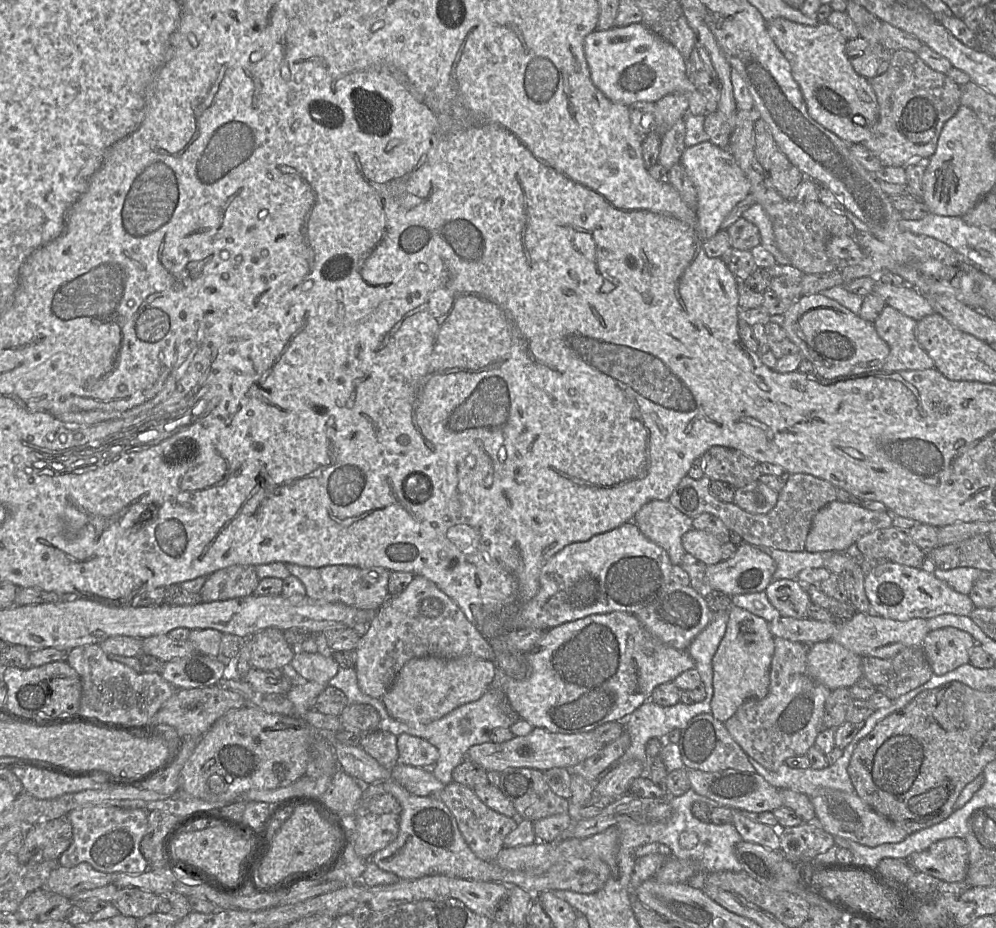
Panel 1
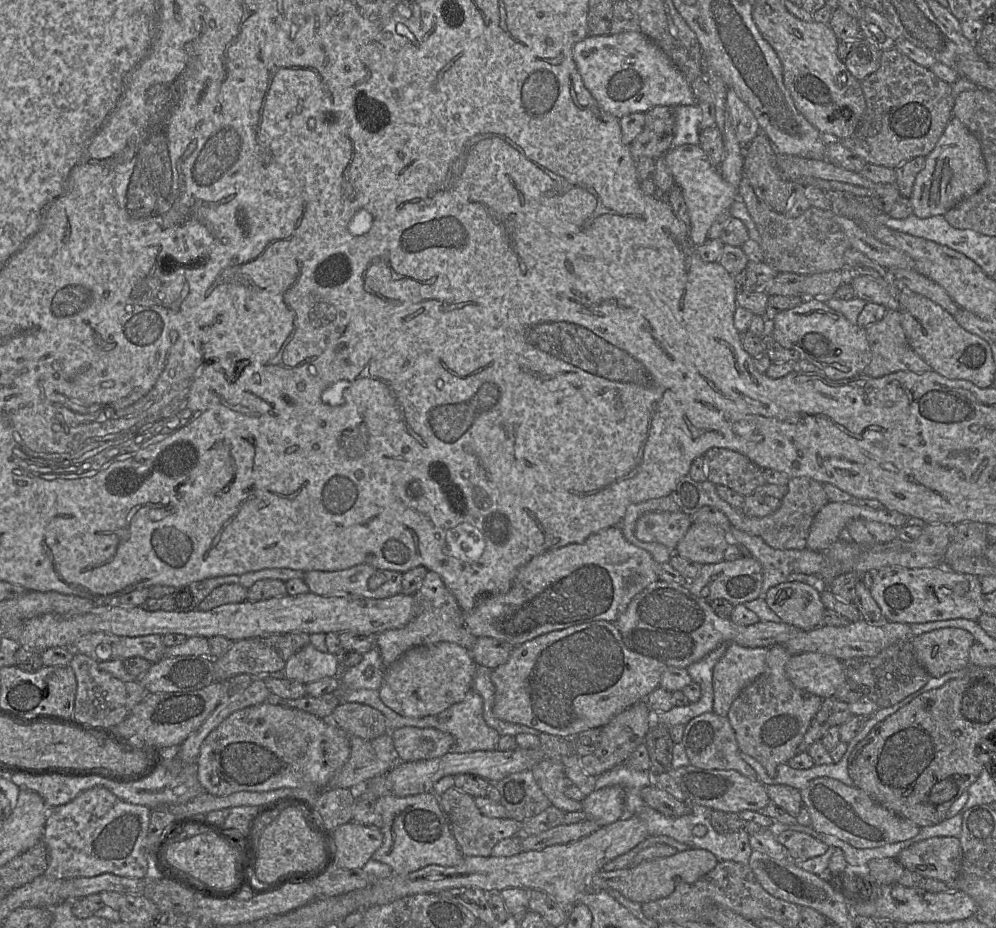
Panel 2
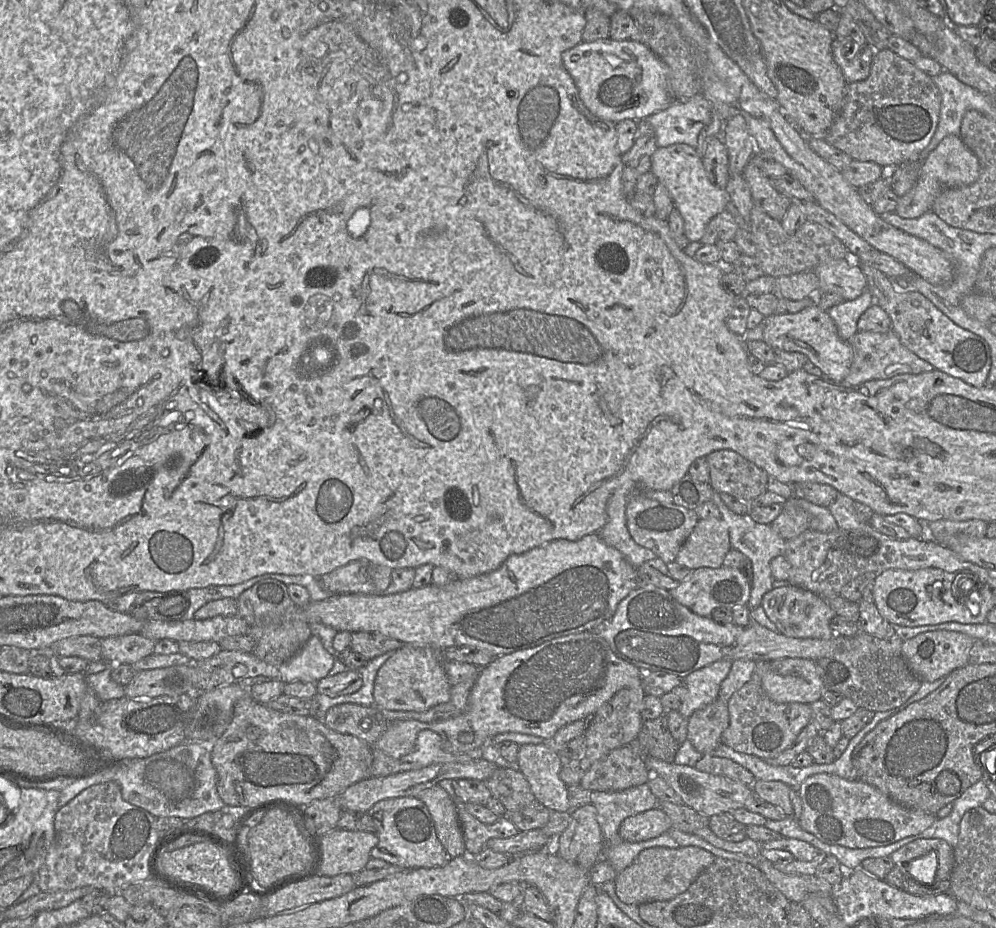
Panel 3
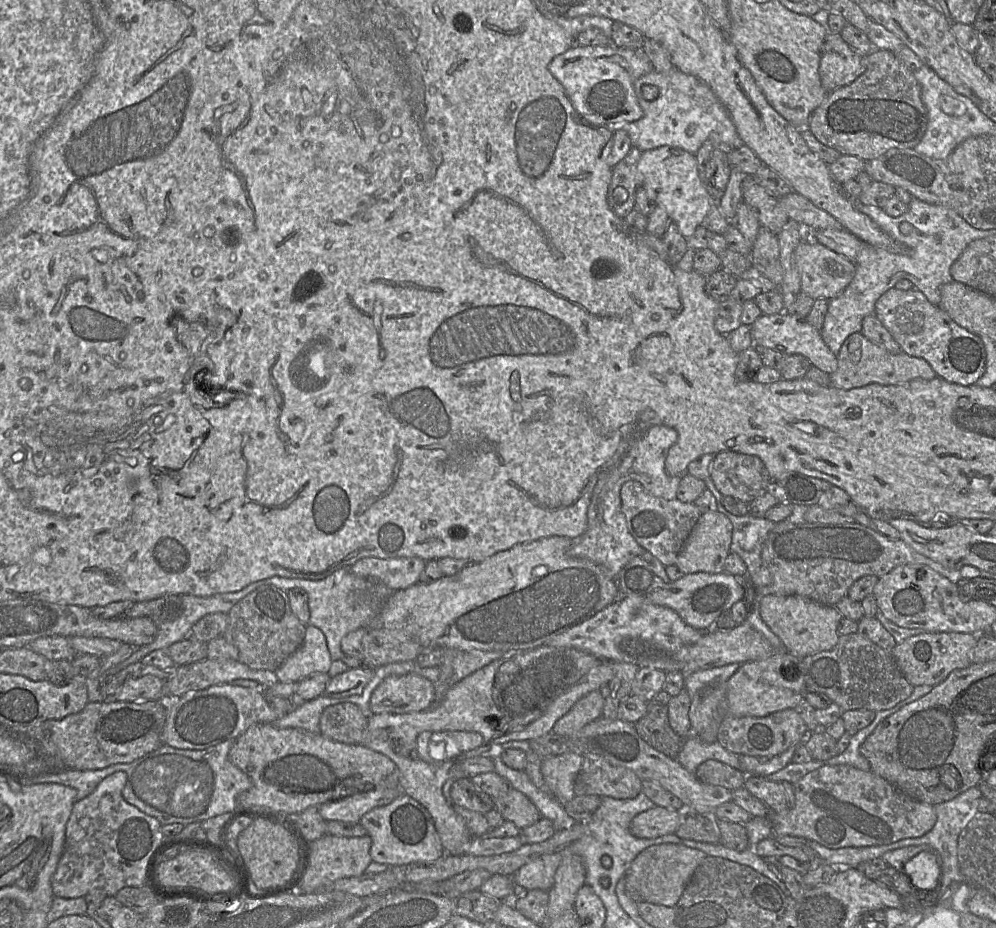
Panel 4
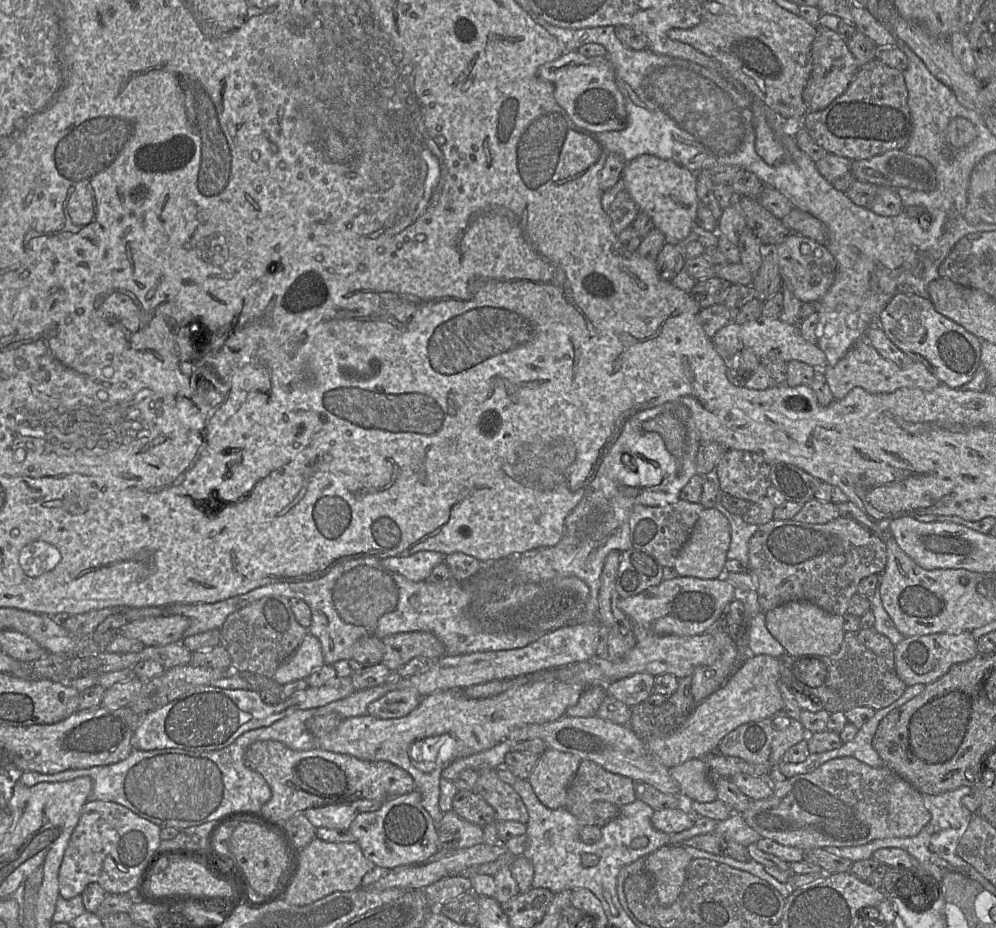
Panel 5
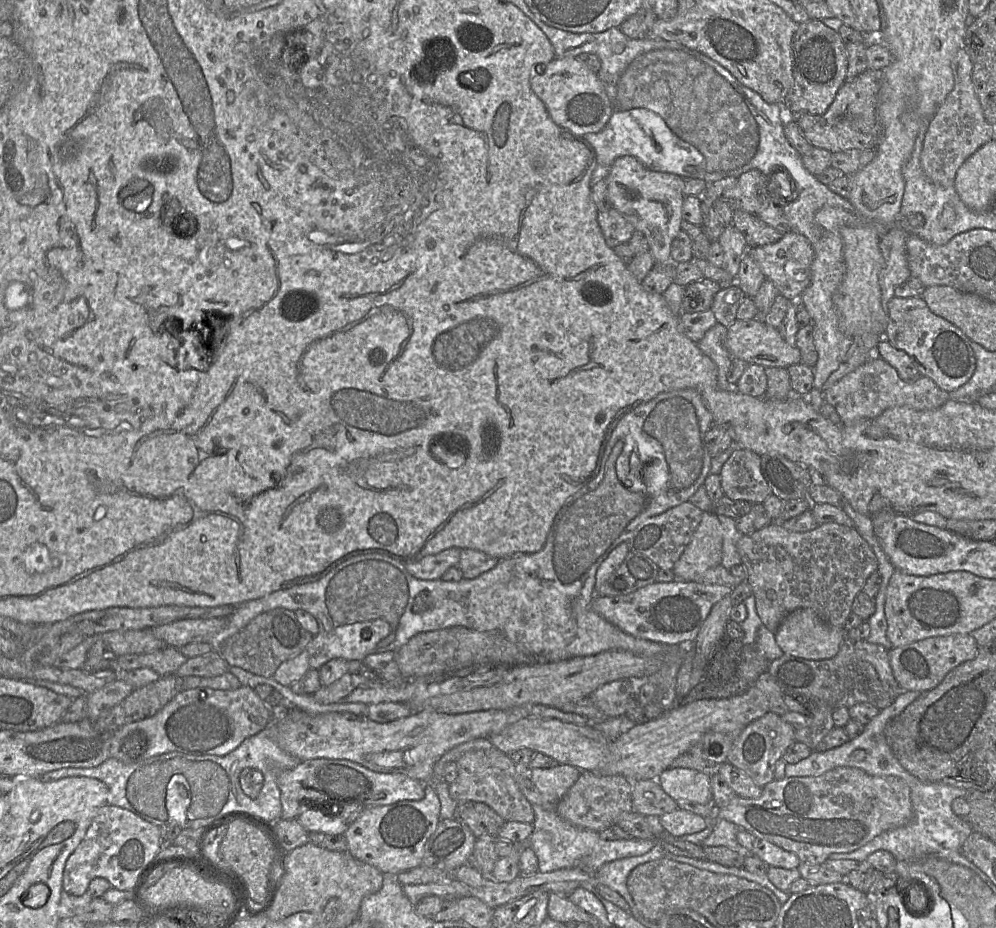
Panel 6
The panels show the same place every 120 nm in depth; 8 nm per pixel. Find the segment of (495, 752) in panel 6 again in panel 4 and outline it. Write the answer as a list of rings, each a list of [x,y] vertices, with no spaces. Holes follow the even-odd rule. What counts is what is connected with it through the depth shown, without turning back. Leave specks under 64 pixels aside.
[[[509,788],[507,792],[493,800],[504,821],[512,822],[519,830],[536,823],[540,818],[536,806],[520,791]]]

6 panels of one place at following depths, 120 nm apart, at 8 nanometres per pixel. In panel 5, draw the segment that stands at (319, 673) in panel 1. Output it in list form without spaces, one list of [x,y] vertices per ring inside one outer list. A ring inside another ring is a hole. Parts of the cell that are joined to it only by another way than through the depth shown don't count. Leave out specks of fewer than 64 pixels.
[[[308,631],[299,647],[278,666],[273,679],[281,685],[299,679],[307,679],[310,674],[323,665],[321,644]]]

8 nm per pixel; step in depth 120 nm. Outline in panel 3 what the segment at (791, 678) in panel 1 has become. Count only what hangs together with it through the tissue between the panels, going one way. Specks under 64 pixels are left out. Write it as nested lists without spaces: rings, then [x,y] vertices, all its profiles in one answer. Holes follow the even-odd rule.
[[[757,661],[751,679],[729,699],[729,725],[721,737],[721,742],[735,751],[752,754],[764,760],[787,749],[812,720],[810,704],[777,703],[767,697],[762,688],[762,676],[768,662],[770,661]]]

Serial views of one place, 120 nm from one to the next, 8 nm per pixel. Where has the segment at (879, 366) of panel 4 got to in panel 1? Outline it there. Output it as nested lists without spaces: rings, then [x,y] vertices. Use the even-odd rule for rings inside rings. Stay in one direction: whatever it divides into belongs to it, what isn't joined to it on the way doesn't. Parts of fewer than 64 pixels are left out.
[[[886,305],[873,325],[890,348],[880,371],[924,370],[935,366],[916,339],[916,321],[912,318]]]

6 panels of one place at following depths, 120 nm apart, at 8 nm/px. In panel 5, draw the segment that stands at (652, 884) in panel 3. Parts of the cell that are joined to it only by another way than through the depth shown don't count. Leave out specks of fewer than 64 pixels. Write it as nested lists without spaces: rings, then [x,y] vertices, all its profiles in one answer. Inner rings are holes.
[[[666,845],[652,852],[645,858],[645,870],[652,878],[660,905],[668,907],[678,898],[686,877],[686,869],[693,858],[681,845]]]

